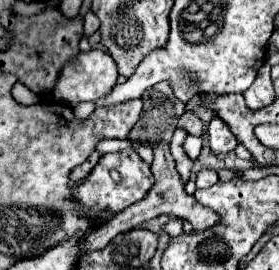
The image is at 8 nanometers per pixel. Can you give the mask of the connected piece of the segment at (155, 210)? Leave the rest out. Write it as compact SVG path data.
M165 140L157 142L155 148L153 148L153 154L155 154L155 156L153 156L151 168L153 168L153 174L155 174L155 184L153 184L153 188L149 190L149 196L145 196L145 200L141 200L141 204L129 206L125 212L121 212L121 214L117 214L115 218L107 220L101 228L95 228L95 230L89 234L89 238L85 240L85 244L83 244L83 254L93 252L93 250L99 250L99 248L105 248L117 234L129 232L131 228L135 228L135 226L151 220L151 218L157 218L157 216L161 216L161 214L171 214L171 216L177 216L177 218L181 218L181 220L189 220L191 226L193 226L193 230L207 230L207 228L211 228L211 226L215 226L215 224L219 222L219 220L217 220L219 216L217 216L211 208L201 206L193 196L189 196L189 194L181 188L181 178L179 178L179 174L177 174L177 170L175 170L175 160L173 160L173 156L171 156L171 152L169 152L169 142L165 142Z

